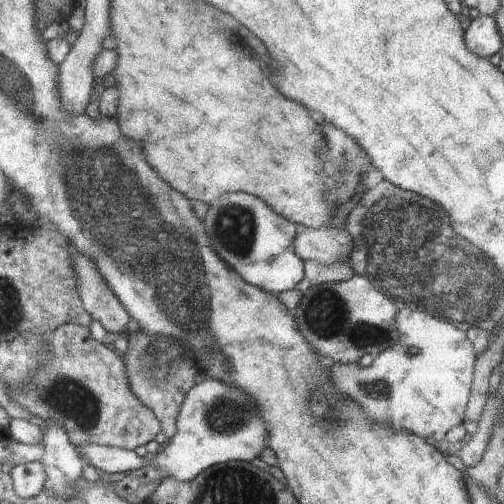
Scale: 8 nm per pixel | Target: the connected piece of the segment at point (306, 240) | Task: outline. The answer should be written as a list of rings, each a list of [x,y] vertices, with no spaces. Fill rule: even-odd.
[[[300,225],[300,234],[295,239],[295,252],[304,260],[336,264],[348,262],[355,252],[355,242],[348,229],[306,228]]]

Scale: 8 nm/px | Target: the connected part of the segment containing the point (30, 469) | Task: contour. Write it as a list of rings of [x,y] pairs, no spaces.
[[[41,461],[19,464],[9,470],[15,492],[23,498],[34,498],[46,484],[46,472]]]

